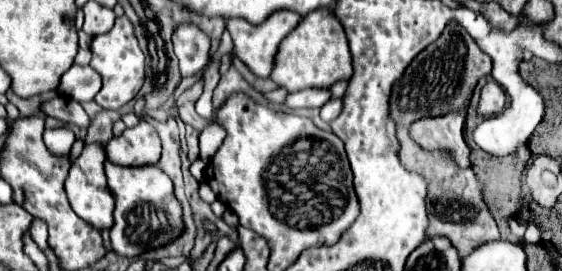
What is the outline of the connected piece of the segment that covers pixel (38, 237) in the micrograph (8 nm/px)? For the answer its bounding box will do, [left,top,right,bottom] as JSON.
[30,218,48,250]

